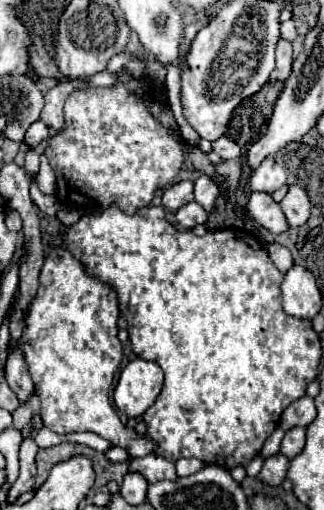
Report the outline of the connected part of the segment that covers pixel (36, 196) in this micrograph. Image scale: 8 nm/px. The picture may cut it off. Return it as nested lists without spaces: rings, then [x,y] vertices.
[[[35,176],[31,178],[31,198],[33,198],[33,202],[39,206],[39,210],[41,210],[43,214],[47,214],[47,216],[55,216],[55,214],[57,214],[57,210],[59,210],[57,198],[55,198],[55,196],[45,196],[45,194],[41,194]]]

